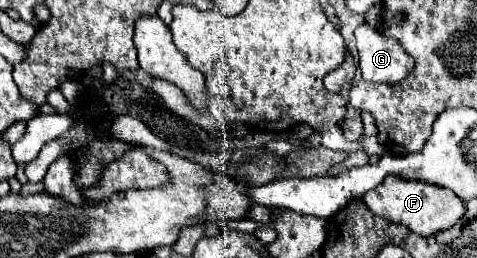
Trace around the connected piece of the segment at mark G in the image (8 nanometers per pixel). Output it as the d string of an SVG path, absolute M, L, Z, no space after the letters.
M368 23L360 25L354 35L358 41L356 47L360 55L362 79L400 83L414 67L414 59L410 59L410 55L402 51L398 39L386 39L386 35L378 33Z

